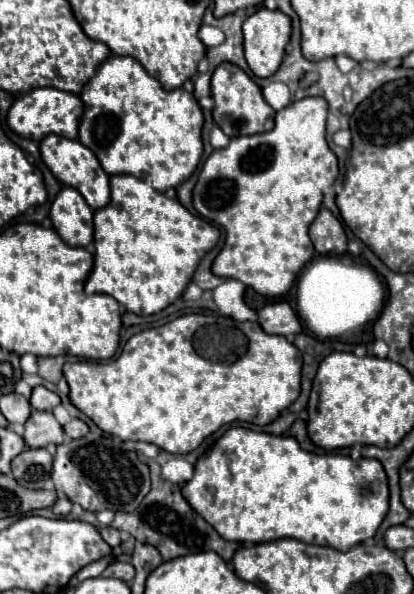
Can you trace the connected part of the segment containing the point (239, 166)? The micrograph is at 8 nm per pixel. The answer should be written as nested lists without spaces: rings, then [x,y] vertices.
[[[303,98],[277,112],[273,130],[231,138],[227,148],[215,150],[205,160],[193,190],[193,206],[203,218],[223,226],[227,232],[225,246],[213,262],[213,274],[241,280],[255,292],[277,298],[291,288],[299,270],[313,258],[315,250],[309,240],[309,226],[319,212],[323,192],[339,176],[337,156],[327,146],[325,120],[327,102],[323,98]]]

